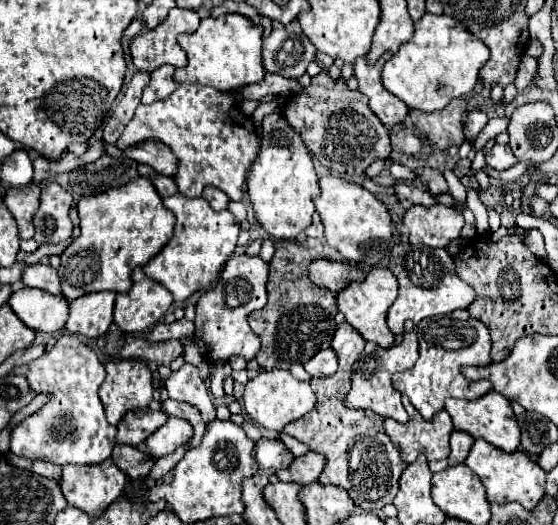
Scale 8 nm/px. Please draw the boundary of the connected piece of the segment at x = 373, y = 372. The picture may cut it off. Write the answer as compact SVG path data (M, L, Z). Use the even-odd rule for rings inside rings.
M407 321L405 323L405 333L403 333L403 341L393 345L393 347L379 347L375 343L367 343L363 353L359 355L357 363L355 363L355 369L353 369L353 387L351 391L347 393L345 397L345 403L347 407L353 407L353 409L369 409L381 417L391 417L399 423L407 423L407 413L405 413L405 407L401 405L401 393L393 389L391 385L391 377L397 373L397 371L405 371L405 369L411 369L419 357L419 345L417 345L417 333L415 333L415 323Z

